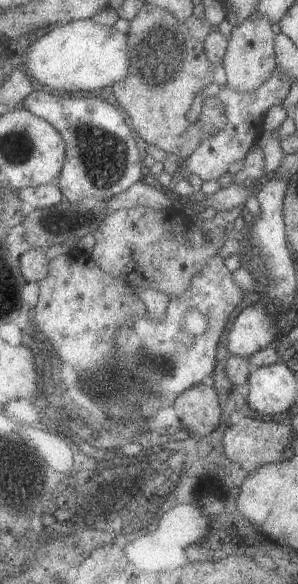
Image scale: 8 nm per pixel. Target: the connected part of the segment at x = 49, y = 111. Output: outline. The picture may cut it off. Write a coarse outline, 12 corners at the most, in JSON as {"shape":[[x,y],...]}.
{"shape":[[35,90],[22,106],[55,126],[56,181],[75,204],[143,180],[123,112],[93,94]]}

